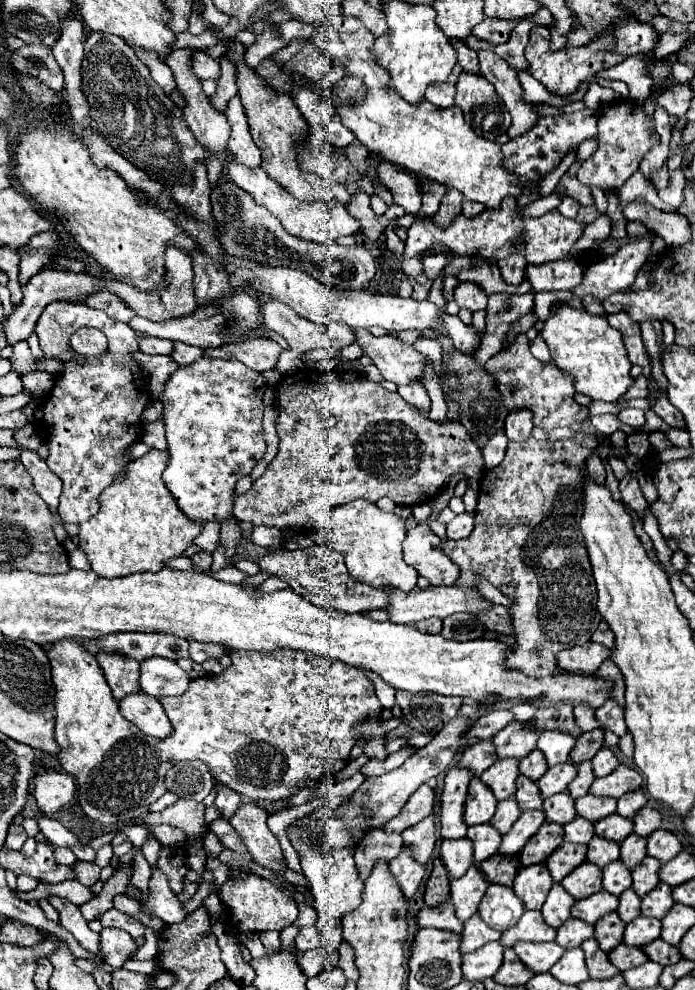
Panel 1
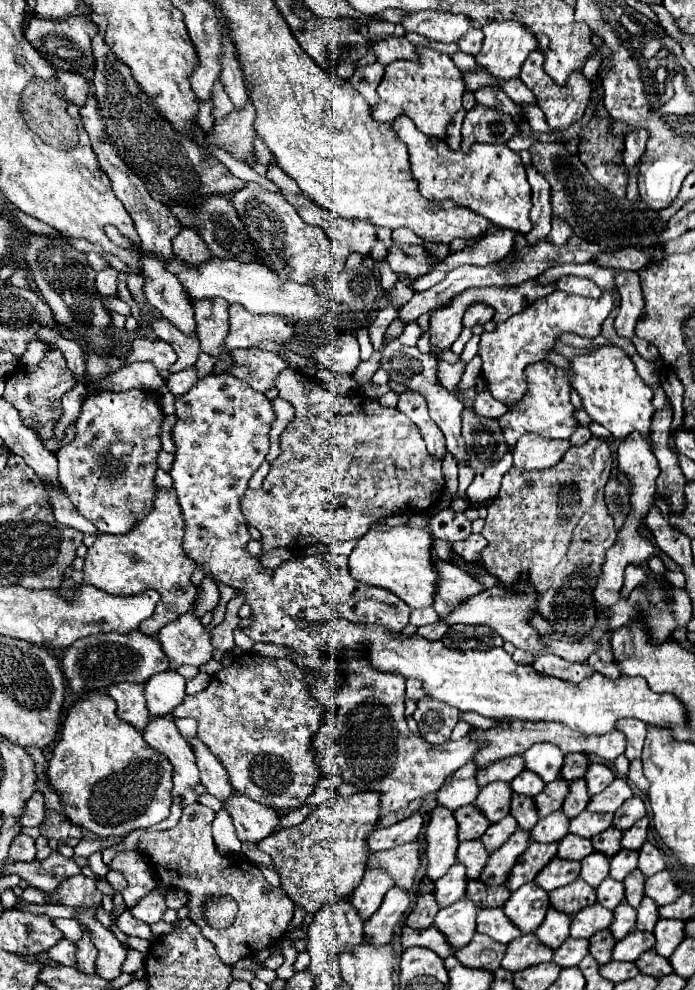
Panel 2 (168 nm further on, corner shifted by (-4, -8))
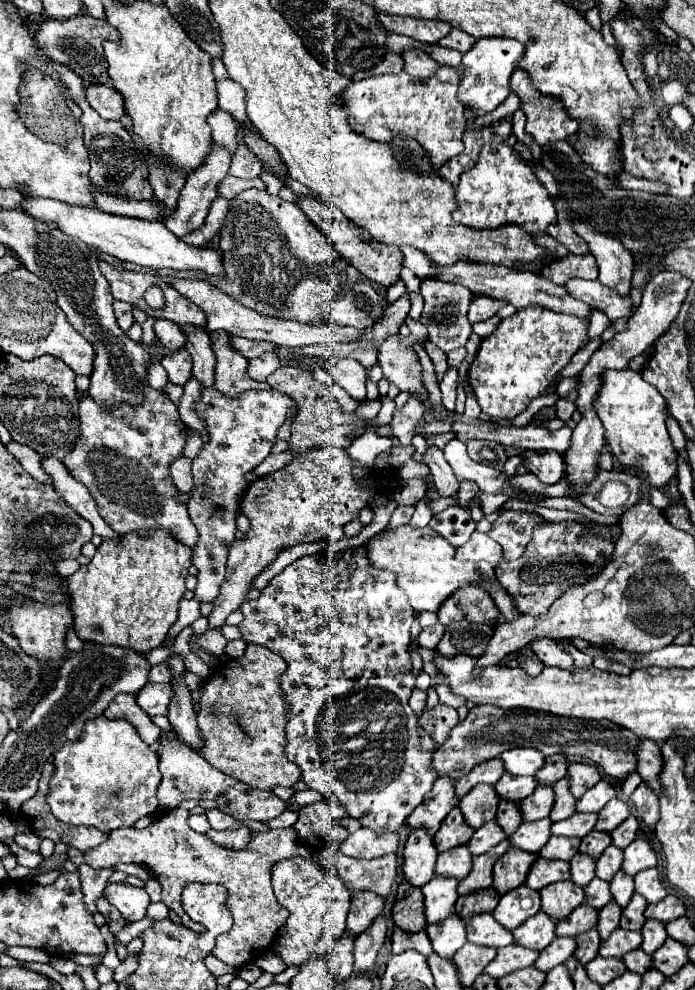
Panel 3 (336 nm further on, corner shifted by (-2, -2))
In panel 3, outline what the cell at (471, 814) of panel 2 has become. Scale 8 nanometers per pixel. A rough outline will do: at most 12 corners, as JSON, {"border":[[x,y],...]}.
{"border":[[458,806],[434,834],[438,852],[462,846],[474,830]]}

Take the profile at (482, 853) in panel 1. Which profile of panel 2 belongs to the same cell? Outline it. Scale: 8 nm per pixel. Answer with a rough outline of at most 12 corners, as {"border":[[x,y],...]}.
{"border":[[466,840],[458,846],[458,862],[468,878],[478,878],[490,852],[482,840]]}

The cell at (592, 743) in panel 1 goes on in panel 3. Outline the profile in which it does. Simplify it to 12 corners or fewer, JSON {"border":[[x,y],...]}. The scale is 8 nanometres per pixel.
{"border":[[548,756],[534,778],[552,786],[566,776],[566,756]]}

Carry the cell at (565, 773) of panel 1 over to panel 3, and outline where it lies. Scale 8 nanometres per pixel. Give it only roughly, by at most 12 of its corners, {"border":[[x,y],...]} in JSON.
{"border":[[536,786],[518,806],[522,820],[546,818],[554,804],[550,786]]}

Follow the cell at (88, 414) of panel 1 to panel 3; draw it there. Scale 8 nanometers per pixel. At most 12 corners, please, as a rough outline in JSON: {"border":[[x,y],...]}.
{"border":[[162,392],[80,400],[68,472],[118,534],[198,528],[170,464],[184,422]]}

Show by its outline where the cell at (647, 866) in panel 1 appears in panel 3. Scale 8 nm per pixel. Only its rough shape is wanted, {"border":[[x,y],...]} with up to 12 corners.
{"border":[[620,870],[610,880],[610,892],[620,908],[634,894],[632,878]]}

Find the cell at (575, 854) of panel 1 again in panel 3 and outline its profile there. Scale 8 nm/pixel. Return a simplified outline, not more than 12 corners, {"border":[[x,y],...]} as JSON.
{"border":[[536,858],[526,886],[542,890],[570,880],[568,862]]}

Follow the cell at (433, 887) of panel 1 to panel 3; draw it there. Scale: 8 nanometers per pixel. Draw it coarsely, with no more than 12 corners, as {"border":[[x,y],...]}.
{"border":[[400,882],[392,920],[404,932],[426,926],[420,888]]}

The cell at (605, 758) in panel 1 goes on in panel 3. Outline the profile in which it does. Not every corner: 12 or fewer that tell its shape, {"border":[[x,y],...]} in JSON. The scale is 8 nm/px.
{"border":[[568,764],[566,778],[578,800],[600,780],[594,766]]}

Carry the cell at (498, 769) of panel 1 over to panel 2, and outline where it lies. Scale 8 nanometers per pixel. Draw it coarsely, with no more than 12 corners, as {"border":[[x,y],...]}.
{"border":[[496,780],[480,790],[478,806],[490,822],[508,816],[512,788]]}

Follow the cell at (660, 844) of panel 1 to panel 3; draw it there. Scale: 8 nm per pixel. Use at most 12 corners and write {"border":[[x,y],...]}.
{"border":[[642,838],[624,850],[622,870],[636,876],[656,866],[656,854]]}

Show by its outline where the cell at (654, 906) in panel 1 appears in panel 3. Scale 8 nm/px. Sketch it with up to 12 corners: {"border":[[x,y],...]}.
{"border":[[634,894],[622,910],[620,928],[640,930],[648,902]]}

